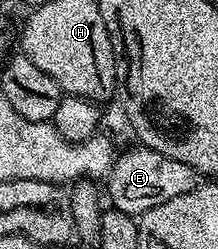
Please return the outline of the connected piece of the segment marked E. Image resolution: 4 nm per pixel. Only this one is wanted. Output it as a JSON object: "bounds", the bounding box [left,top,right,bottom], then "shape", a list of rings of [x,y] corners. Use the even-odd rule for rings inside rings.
{"bounds":[110,144,200,216],"shape":[[[134,144],[131,150],[117,155],[110,168],[110,203],[115,210],[125,214],[141,216],[148,208],[156,208],[156,204],[164,204],[175,196],[184,196],[184,192],[192,192],[200,184],[200,175],[196,168],[188,168],[188,164],[180,164],[180,160],[172,160],[164,153],[156,152],[148,146]]]}

